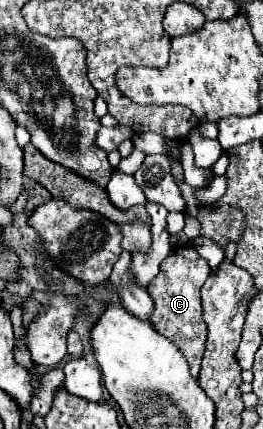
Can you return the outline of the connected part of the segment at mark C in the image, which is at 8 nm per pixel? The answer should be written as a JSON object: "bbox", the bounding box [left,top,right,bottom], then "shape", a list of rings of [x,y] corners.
{"bbox":[147,243,211,379],"shape":[[[185,243],[171,249],[169,257],[161,263],[161,271],[147,287],[147,293],[155,303],[153,319],[151,319],[153,327],[181,349],[181,353],[189,363],[189,371],[195,379],[201,369],[201,359],[207,339],[207,325],[203,321],[203,311],[201,311],[201,287],[207,281],[209,273],[211,269],[207,261],[197,255],[191,243]]]}

